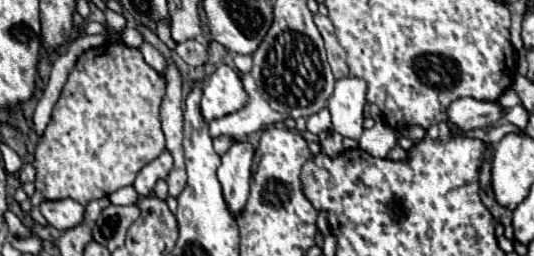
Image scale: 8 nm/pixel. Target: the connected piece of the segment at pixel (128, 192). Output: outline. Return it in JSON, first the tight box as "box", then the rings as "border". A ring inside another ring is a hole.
{"box":[108,187,138,205],"border":[[[122,187],[116,193],[112,193],[108,199],[112,205],[134,205],[138,203],[138,193],[134,191],[134,187]]]}

